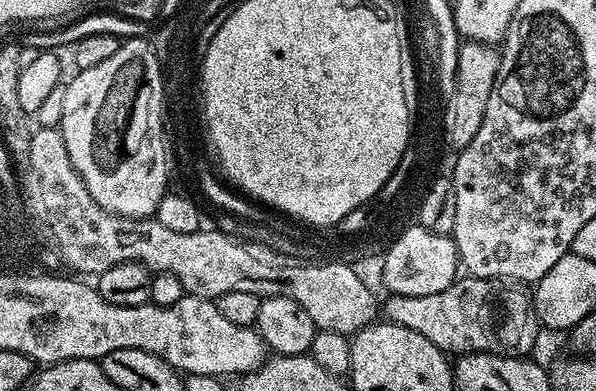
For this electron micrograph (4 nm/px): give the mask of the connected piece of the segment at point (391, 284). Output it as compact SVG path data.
M418 225L403 227L399 235L387 247L383 260L383 283L392 295L404 295L405 297L429 297L429 293L441 293L449 289L461 271L459 254L455 248L455 241L451 235L438 235L429 229Z

